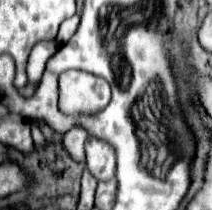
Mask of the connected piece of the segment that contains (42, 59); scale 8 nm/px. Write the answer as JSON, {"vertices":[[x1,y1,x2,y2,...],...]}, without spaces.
{"vertices":[[40,41,38,45,34,45,32,53,30,53,30,59,28,59,28,81,30,83,38,83,42,73,44,73,44,67,46,67,46,61,58,51,58,43,56,41]]}

